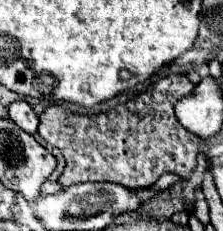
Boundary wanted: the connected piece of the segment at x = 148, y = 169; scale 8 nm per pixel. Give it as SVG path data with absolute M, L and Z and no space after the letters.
M174 73L150 85L148 91L130 101L130 107L120 105L96 115L76 115L64 107L48 107L40 115L38 135L58 147L66 159L60 185L70 187L86 181L108 181L126 185L128 189L140 189L152 187L166 173L174 173L182 181L190 179L196 169L200 139L178 123L174 105L190 95L192 89L194 85L186 75Z

